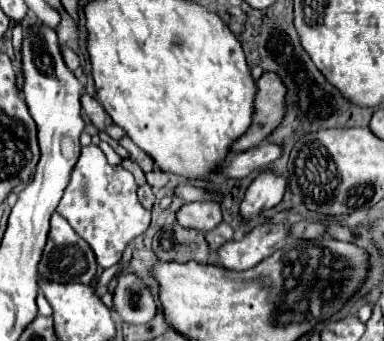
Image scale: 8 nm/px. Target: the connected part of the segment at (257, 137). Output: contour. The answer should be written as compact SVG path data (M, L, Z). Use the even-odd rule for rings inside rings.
M264 72L256 80L256 100L254 100L254 114L252 124L240 140L232 142L230 152L244 152L258 146L284 118L284 96L286 86L280 84L280 78L274 72Z

